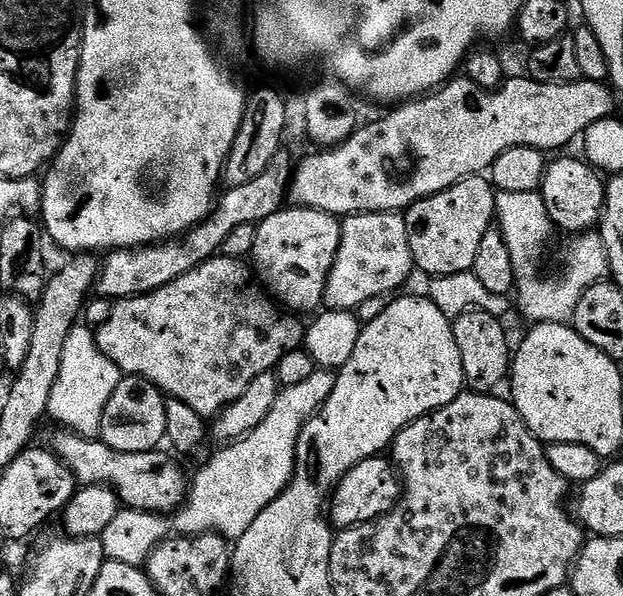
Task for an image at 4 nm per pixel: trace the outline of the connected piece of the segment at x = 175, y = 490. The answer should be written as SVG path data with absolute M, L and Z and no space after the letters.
M61 433L55 446L56 455L69 466L78 484L111 488L130 511L172 513L187 498L187 475L185 479L184 469L172 454L164 455L163 452L154 449L143 453L123 453L111 449L111 445L102 443L100 438L84 439L82 435L72 433Z

